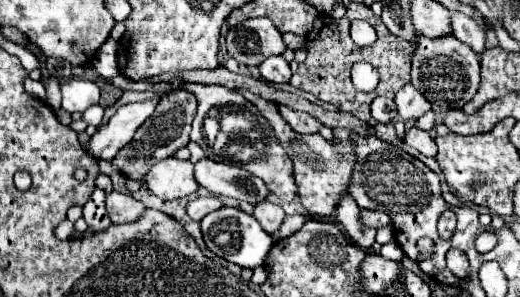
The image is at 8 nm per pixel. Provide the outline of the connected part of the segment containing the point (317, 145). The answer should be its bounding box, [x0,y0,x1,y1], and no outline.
[240,91,356,217]

